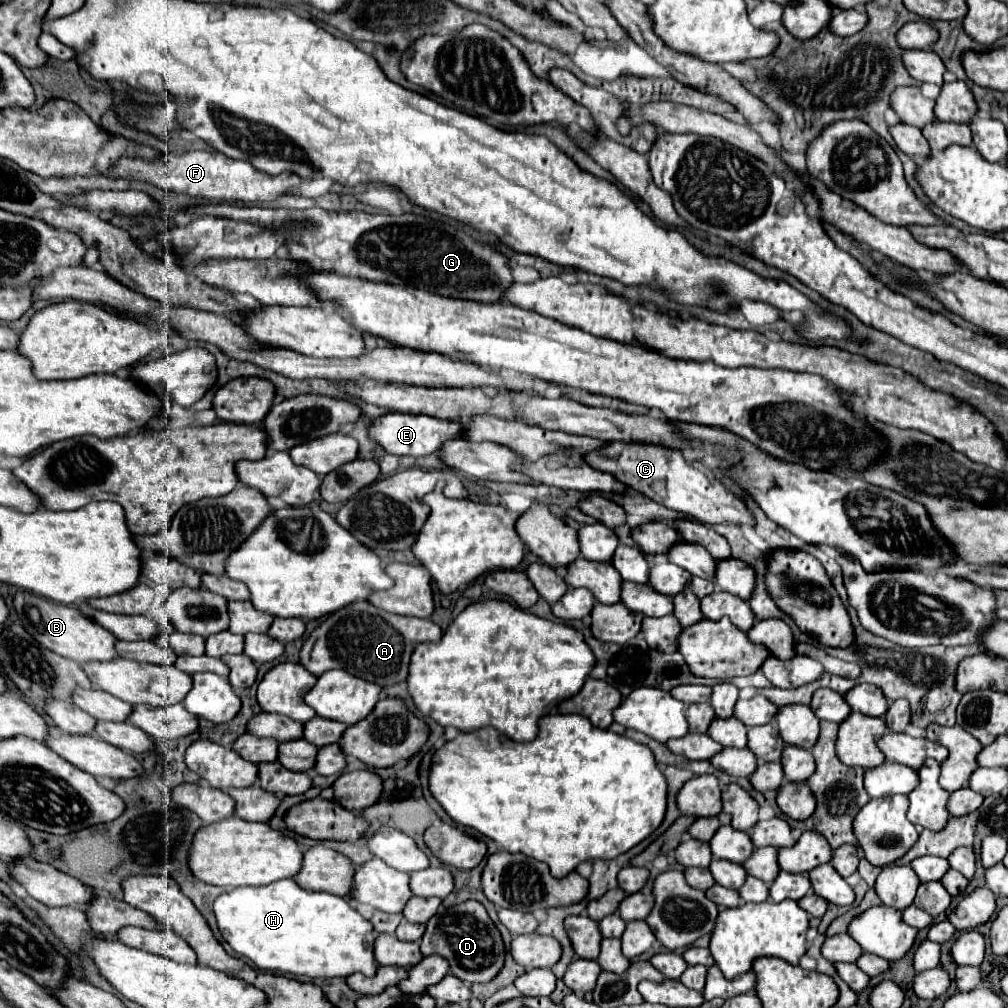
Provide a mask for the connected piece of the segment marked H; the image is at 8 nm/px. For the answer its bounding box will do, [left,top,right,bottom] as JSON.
[213,880,377,978]

